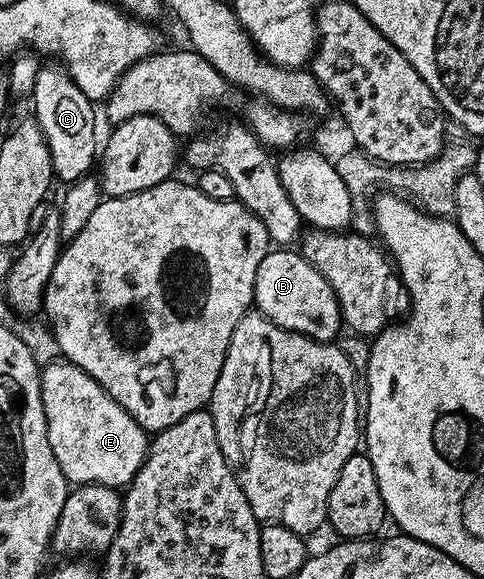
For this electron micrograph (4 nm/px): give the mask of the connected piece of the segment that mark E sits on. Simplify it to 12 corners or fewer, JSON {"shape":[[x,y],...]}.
{"shape":[[67,360],[41,369],[69,483],[127,487],[149,435]]}

